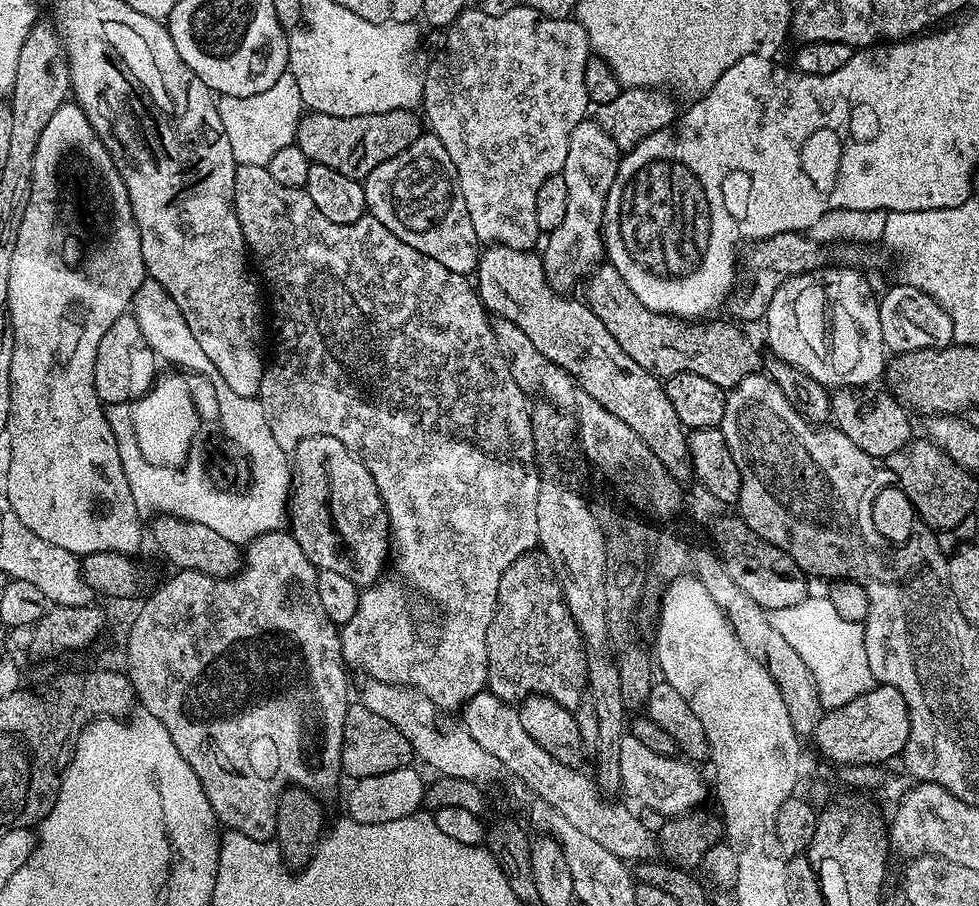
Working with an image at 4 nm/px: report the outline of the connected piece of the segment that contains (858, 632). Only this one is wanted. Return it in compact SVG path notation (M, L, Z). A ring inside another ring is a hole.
M809 595L798 606L777 608L771 617L774 627L798 650L798 658L806 662L816 683L820 703L825 709L841 708L846 702L854 702L862 694L874 687L870 674L870 662L866 662L866 638L864 625L846 622L835 612L827 595Z

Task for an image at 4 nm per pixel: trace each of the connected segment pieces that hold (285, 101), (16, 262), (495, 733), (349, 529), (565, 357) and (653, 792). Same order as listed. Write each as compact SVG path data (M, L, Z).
M286 71L270 89L254 97L236 98L234 95L228 95L217 99L218 116L237 164L267 167L279 150L295 143L297 124L304 113L302 92L299 77Z
M65 102L58 110L54 110L54 115L50 117L50 122L46 122L46 130L42 130L42 138L38 138L38 150L34 154L34 174L32 175L32 189L30 190L30 202L26 206L26 218L22 218L22 230L18 230L18 246L14 246L14 258L10 265L10 290L6 307L8 307L8 320L12 323L10 334L14 338L14 350L10 358L10 414L8 415L8 430L6 439L8 439L8 477L5 478L2 484L3 491L8 493L8 501L10 506L14 506L14 514L18 514L18 519L21 520L22 526L26 526L30 530L34 530L34 534L38 534L38 538L43 538L45 542L50 542L54 546L62 546L62 550L70 550L77 558L83 558L94 554L95 552L122 552L125 554L136 554L140 548L140 543L143 542L144 536L146 540L146 528L140 525L142 514L138 510L138 506L134 502L134 494L130 494L130 482L126 482L126 474L122 470L122 458L120 457L120 444L114 438L114 430L110 430L110 424L105 416L105 405L101 404L96 387L94 386L94 362L98 358L98 346L102 342L102 338L106 334L106 330L110 330L110 326L114 326L114 322L119 316L125 315L132 308L132 299L136 296L136 292L144 285L146 273L144 270L144 258L142 254L142 242L140 241L140 230L136 226L136 219L132 213L132 203L128 197L128 191L124 185L124 179L120 176L120 169L116 167L116 160L109 152L107 146L104 145L104 139L94 130L94 126L90 126L90 122L86 118L86 114L80 108L80 105L75 102Z
M485 690L474 694L474 698L464 704L462 715L462 726L470 738L474 738L474 742L478 742L486 754L494 754L494 758L502 762L505 773L521 780L535 799L545 800L554 806L554 810L558 810L558 814L562 814L562 818L569 820L577 830L582 830L582 834L594 838L594 842L606 846L610 854L625 862L651 860L657 855L657 837L648 831L639 815L624 804L616 804L620 802L615 799L605 798L589 773L587 776L580 772L579 767L571 768L550 758L550 754L546 754L546 750L542 750L542 746L538 746L538 742L526 734L519 711L511 703L499 700Z
M348 447L330 450L326 461L326 473L334 518L346 538L346 544L352 548L356 564L360 568L360 570L342 570L342 574L350 578L358 588L368 587L383 575L388 564L391 539L389 516L386 514L381 495L378 494L373 475Z
M501 244L489 245L481 251L474 280L480 300L489 313L518 326L522 334L526 334L526 338L541 351L543 357L570 373L588 397L630 426L647 445L651 446L654 456L662 462L663 468L676 481L686 484L688 480L693 479L687 431L670 403L663 381L643 369L630 354L626 353L585 301L578 298L574 300L572 296L559 294L553 290L545 278L544 261L535 251L514 250L513 247Z
M625 734L620 745L622 750L618 754L618 762L622 766L622 788L637 800L637 805L652 808L661 816L671 818L693 811L705 803L707 796L709 799L709 785L708 788L704 785L695 763L675 755L654 753L645 743L629 734Z

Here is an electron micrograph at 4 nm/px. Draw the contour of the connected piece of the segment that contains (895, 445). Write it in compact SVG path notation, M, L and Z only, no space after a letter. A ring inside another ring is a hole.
M871 387L838 388L831 393L831 419L858 450L862 450L873 458L891 458L898 450L902 450L913 439L912 424L908 421L909 409L905 408L891 392L881 390L872 392Z

